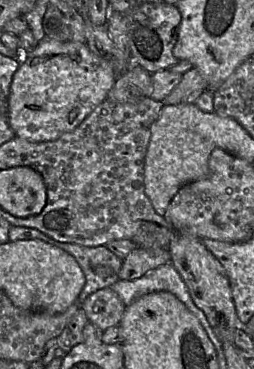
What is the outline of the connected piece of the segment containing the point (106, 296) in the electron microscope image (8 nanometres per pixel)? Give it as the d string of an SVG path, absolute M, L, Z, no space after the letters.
M111 287L90 294L80 307L85 311L88 320L102 331L119 325L126 310L126 305Z

